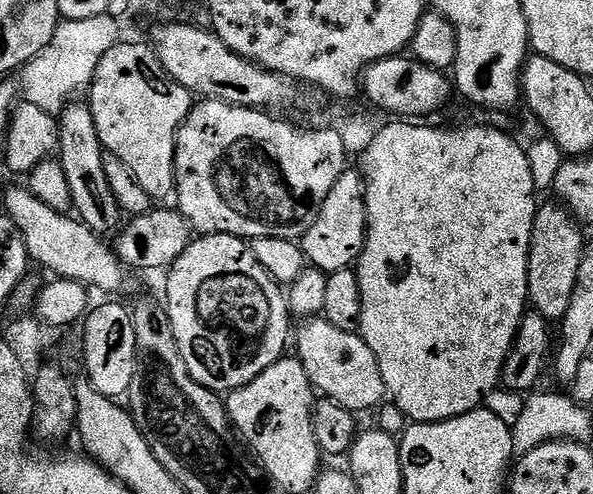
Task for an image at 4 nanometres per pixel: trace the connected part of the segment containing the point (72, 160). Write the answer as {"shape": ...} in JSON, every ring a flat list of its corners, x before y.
{"shape":[[88,103,66,104,59,115,56,155,63,166,63,174,67,174,67,186,71,186,72,211,76,213,81,223,98,234,116,233,123,220,121,207,111,194,107,172,103,170,103,158,106,154,99,142,99,130,95,130,95,118]]}

